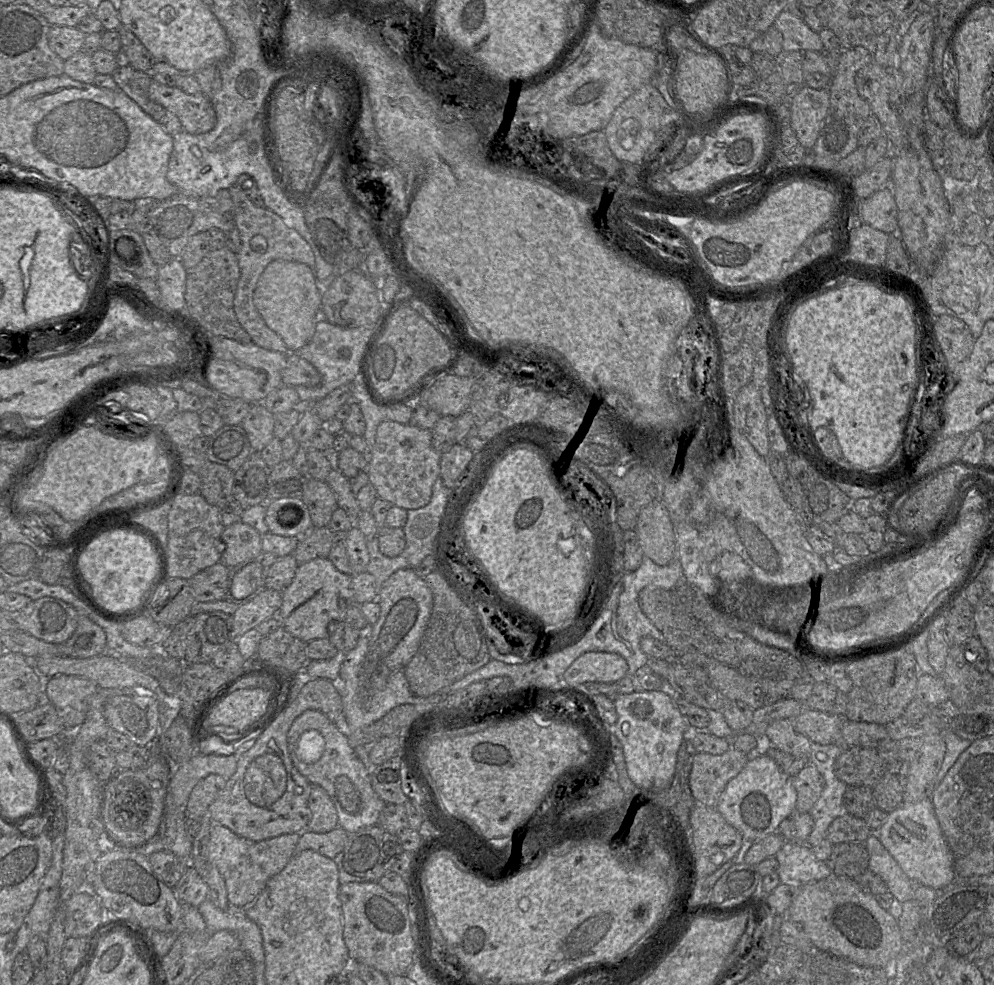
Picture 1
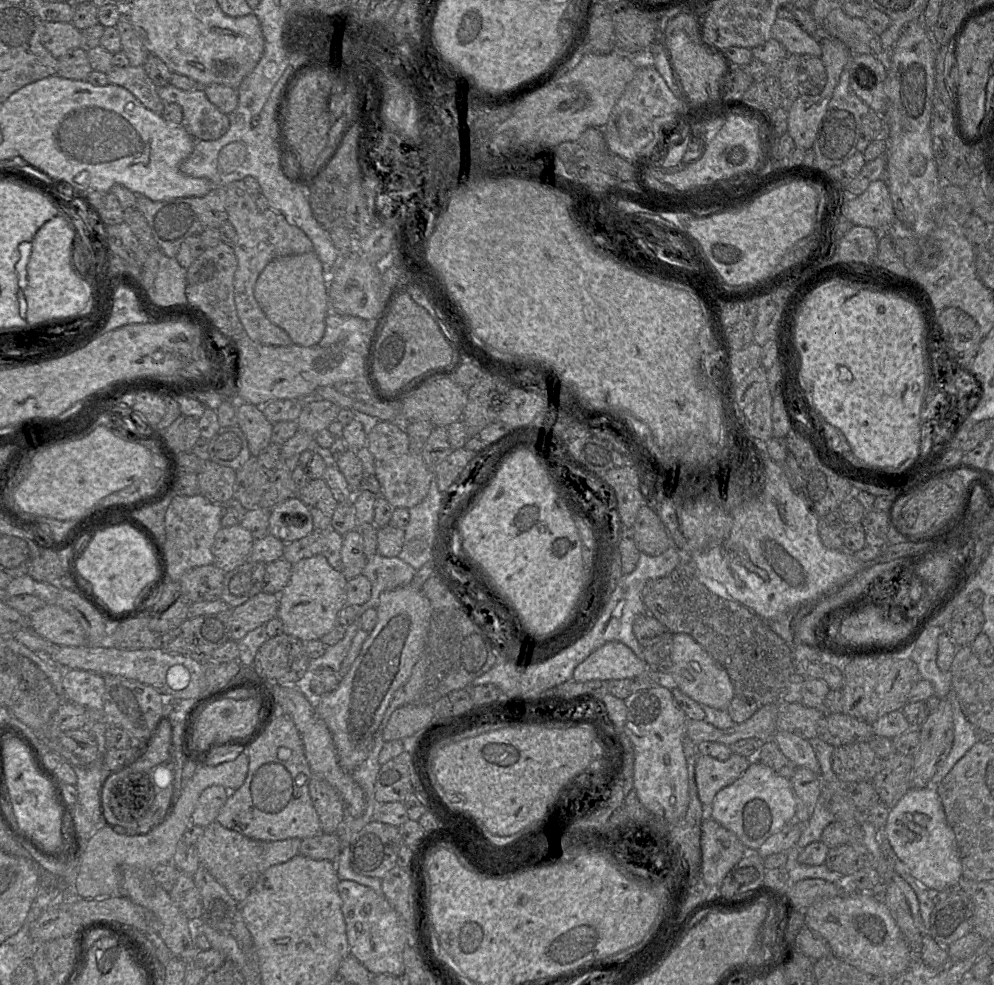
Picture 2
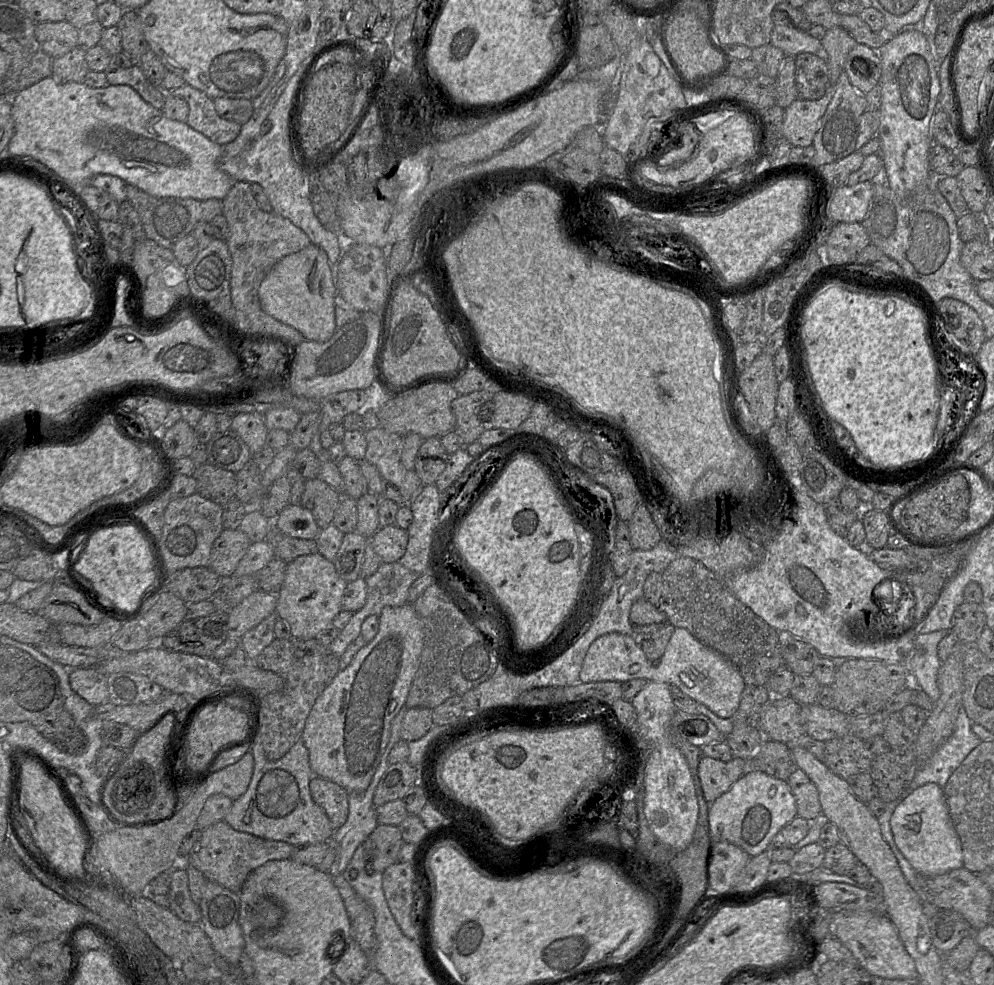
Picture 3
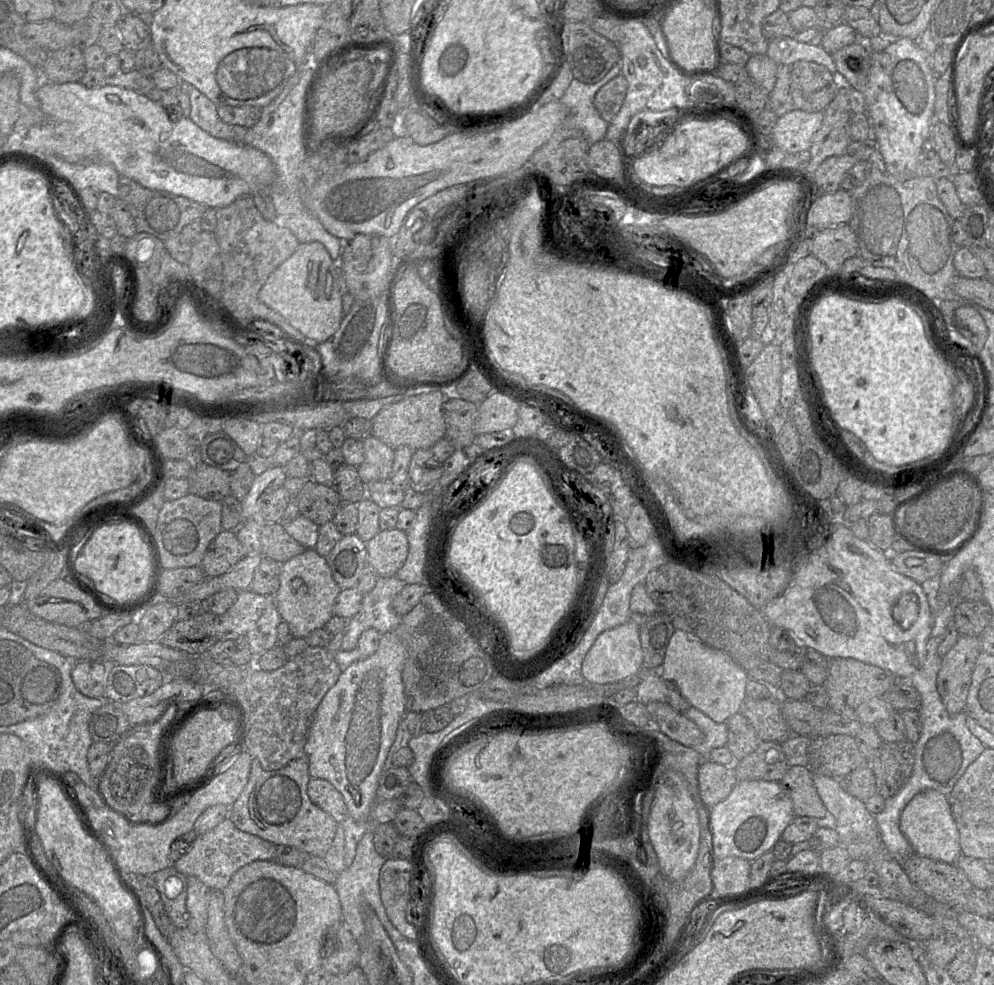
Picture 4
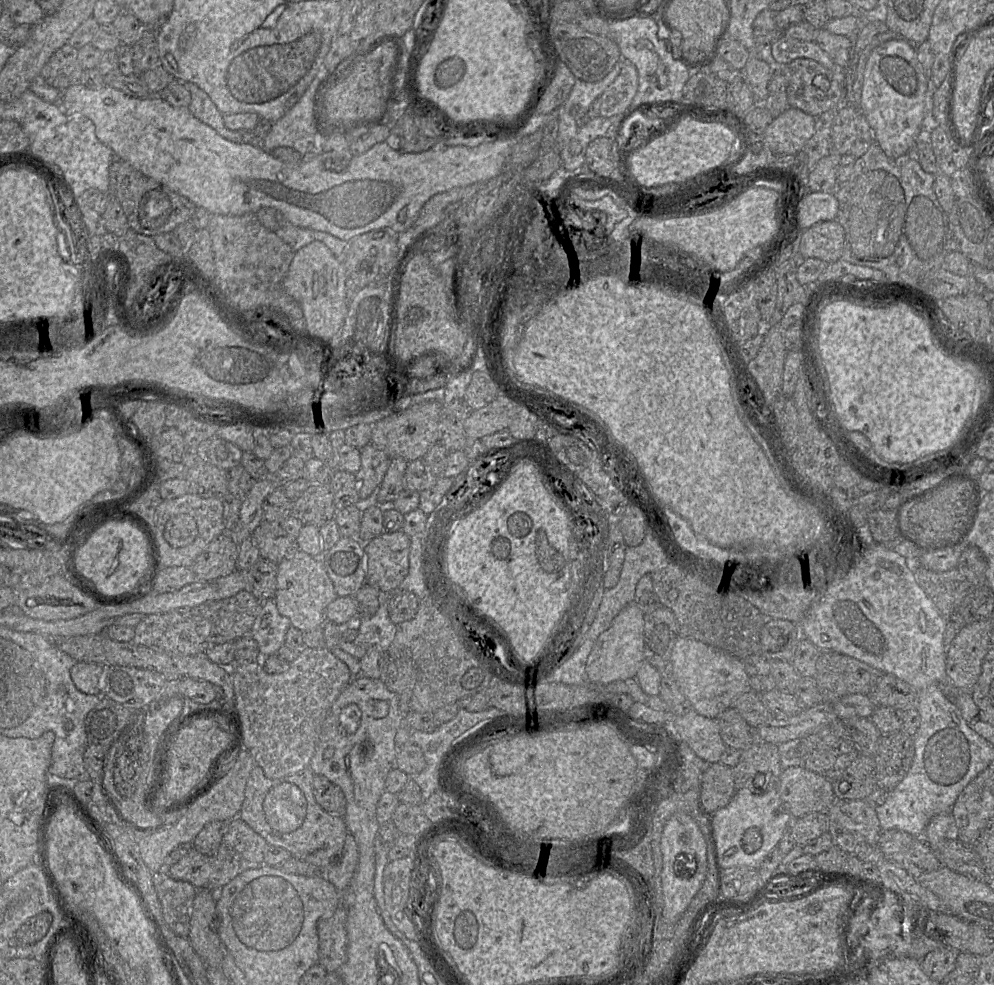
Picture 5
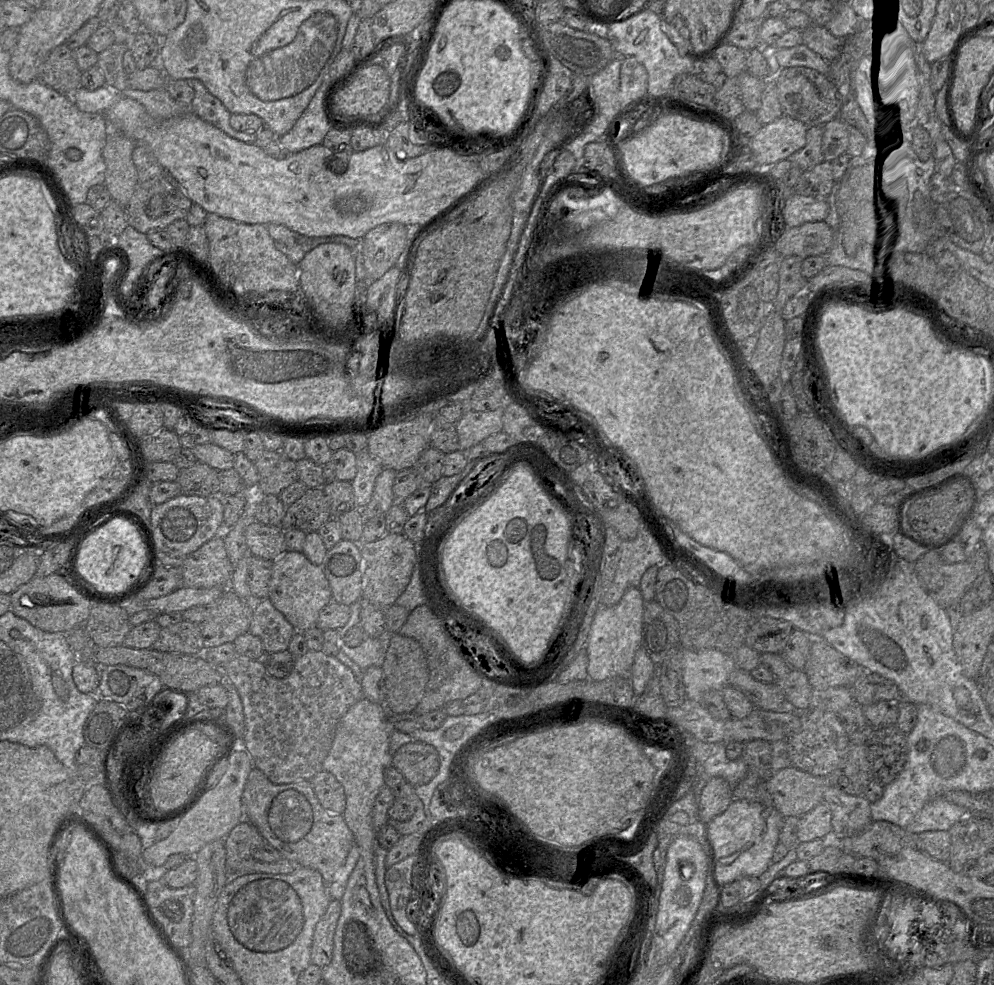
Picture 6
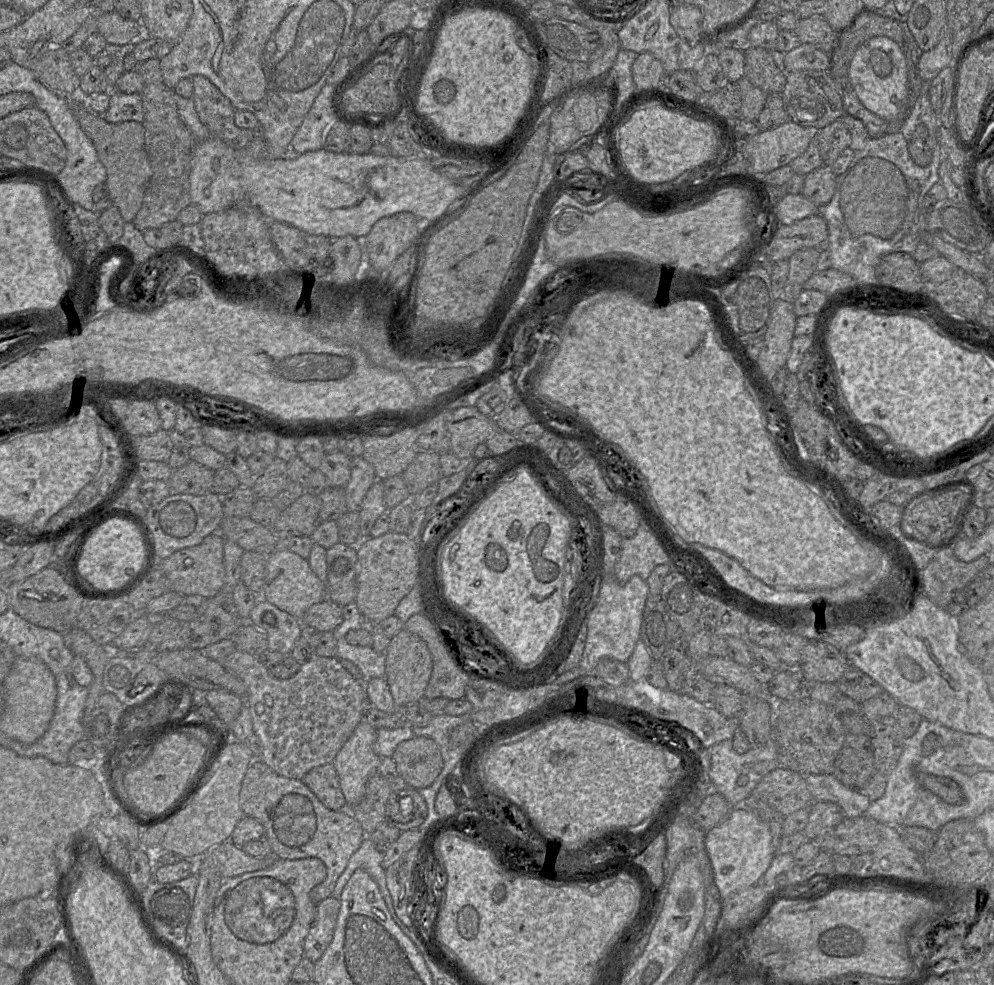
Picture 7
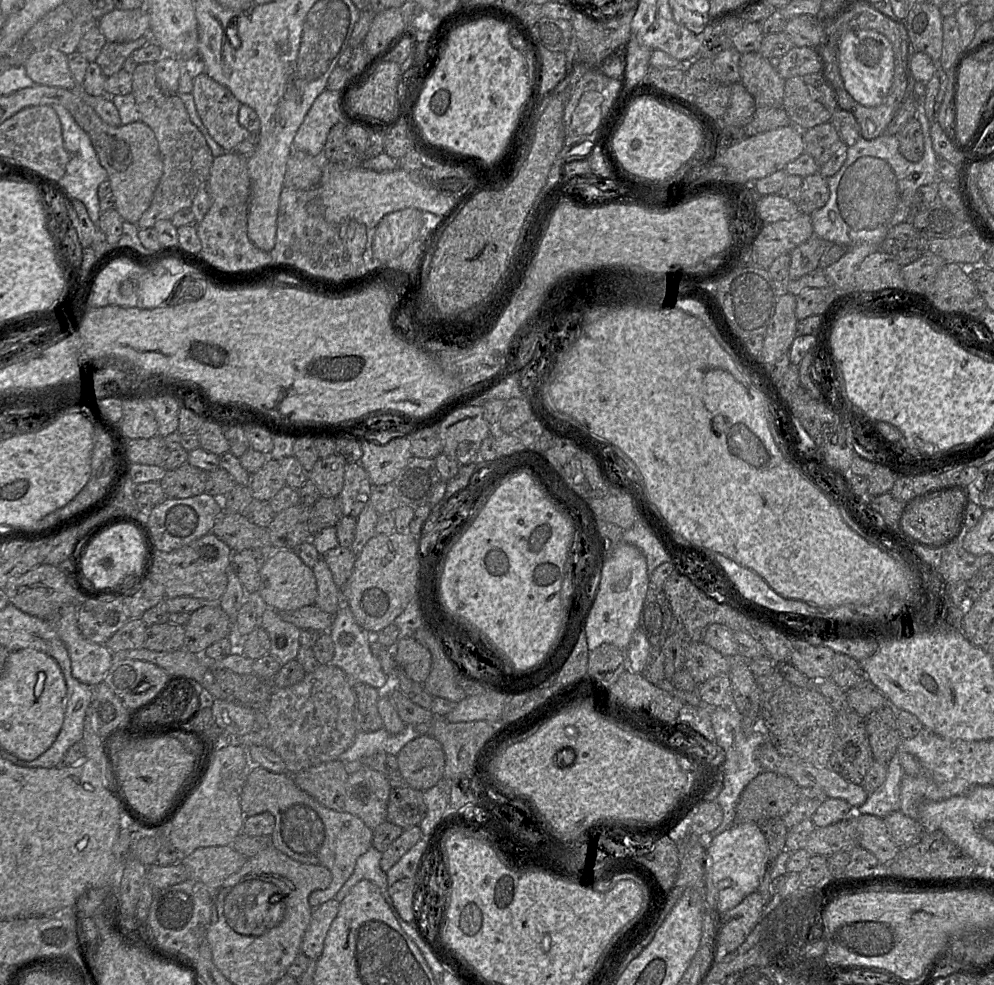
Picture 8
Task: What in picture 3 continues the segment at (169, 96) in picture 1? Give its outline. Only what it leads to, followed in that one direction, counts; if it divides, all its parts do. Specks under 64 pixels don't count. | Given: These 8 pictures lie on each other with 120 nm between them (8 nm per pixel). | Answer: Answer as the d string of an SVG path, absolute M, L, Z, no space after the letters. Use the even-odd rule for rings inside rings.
M185 83L166 93L181 97L188 103L186 123L212 142L223 146L239 135L241 124L220 117L215 110L213 99L199 89Z

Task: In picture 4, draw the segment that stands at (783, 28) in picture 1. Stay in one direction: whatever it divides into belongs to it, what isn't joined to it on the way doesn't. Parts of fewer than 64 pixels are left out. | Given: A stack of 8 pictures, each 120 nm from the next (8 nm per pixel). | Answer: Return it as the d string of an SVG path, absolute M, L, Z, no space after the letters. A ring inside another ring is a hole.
M789 36L777 37L769 41L766 55L778 65L792 65L796 61L812 61L836 73L832 55L821 45L802 43Z

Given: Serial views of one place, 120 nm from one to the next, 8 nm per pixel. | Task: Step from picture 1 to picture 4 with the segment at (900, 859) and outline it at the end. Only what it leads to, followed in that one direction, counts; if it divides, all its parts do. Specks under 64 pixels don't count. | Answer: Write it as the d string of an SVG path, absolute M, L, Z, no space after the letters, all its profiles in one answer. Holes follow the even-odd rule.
M933 789L918 793L902 811L899 826L915 853L947 864L956 864L961 855L960 834L947 796Z

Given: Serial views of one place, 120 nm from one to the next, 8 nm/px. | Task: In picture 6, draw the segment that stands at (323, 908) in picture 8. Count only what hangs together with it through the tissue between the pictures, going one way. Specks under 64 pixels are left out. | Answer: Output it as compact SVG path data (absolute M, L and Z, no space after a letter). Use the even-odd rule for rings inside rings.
M331 899L328 908L315 926L311 948L311 963L324 967L332 959L334 934L341 914L341 901Z

